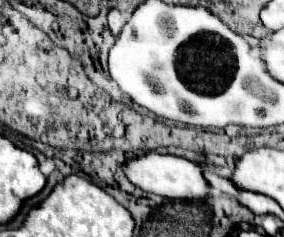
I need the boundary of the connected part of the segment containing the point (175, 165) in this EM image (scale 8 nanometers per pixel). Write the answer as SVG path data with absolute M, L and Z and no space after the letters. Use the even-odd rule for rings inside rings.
M149 151L129 159L123 165L123 173L131 183L135 183L135 187L167 199L203 199L207 195L207 181L203 177L201 167L177 155L163 155Z

